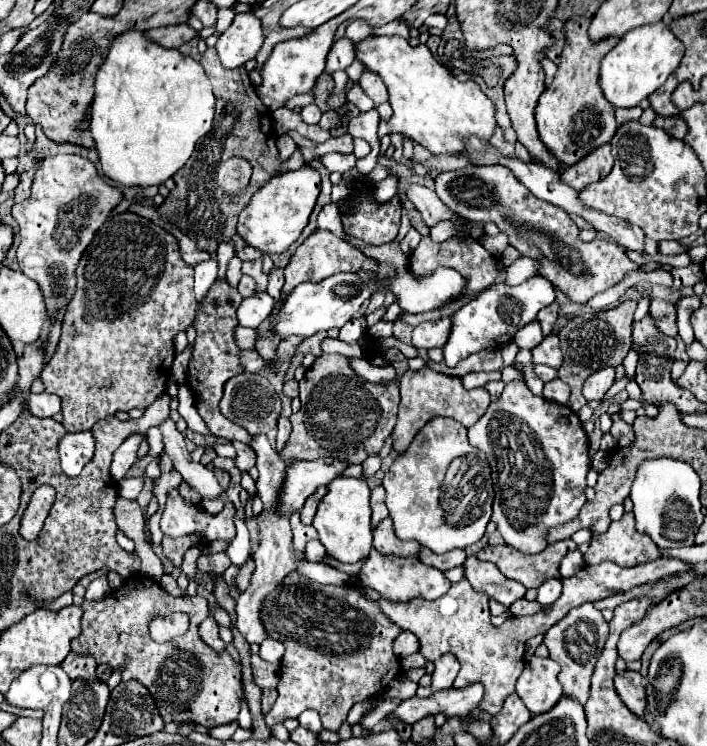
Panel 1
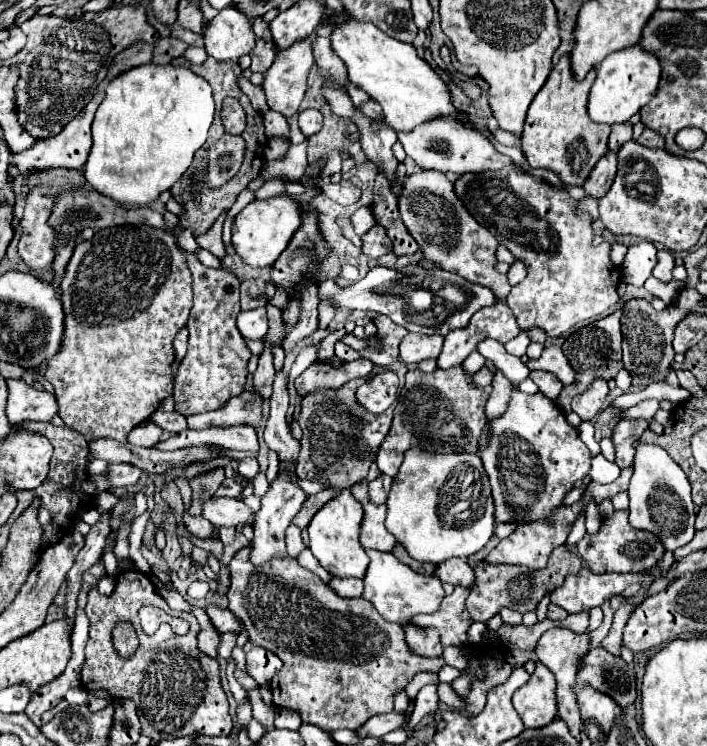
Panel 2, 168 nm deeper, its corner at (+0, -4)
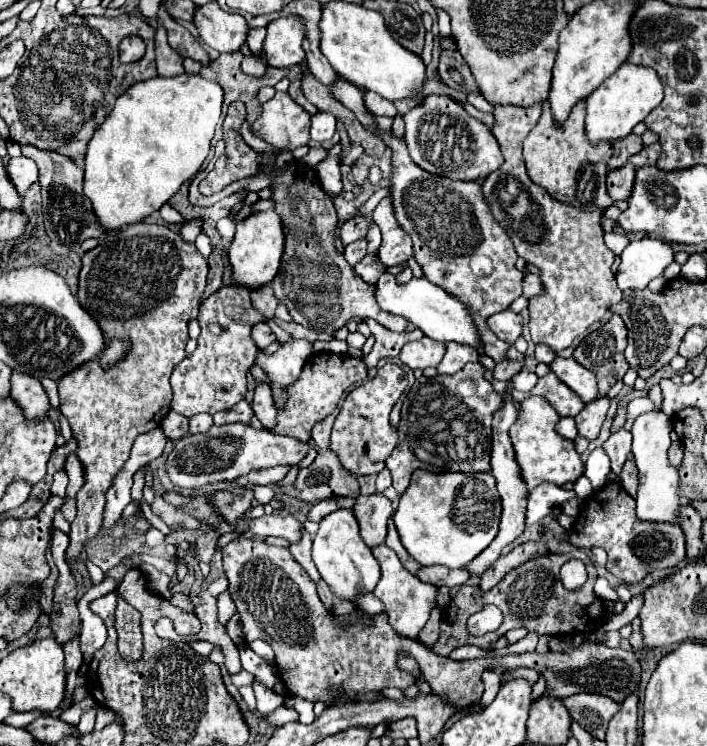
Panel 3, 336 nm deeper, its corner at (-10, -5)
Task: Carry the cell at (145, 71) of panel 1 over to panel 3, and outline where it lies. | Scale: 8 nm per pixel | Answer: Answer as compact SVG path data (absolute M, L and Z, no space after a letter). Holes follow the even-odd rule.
M187 73L177 77L157 75L153 79L131 85L119 95L113 111L95 129L95 135L87 143L83 189L93 203L101 227L115 231L125 225L143 221L153 211L161 209L185 181L195 177L211 151L211 139L221 117L221 105L223 89L215 81Z

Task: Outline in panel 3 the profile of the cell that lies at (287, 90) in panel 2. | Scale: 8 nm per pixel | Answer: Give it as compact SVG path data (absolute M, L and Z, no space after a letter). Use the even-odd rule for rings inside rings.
M275 93L271 101L263 103L263 113L253 123L253 133L277 149L295 149L309 141L309 119L309 113L289 93Z

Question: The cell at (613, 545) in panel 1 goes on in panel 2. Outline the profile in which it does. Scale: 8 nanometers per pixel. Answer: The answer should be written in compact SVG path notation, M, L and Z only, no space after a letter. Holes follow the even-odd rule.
M613 512L613 516L603 518L599 532L593 536L585 534L575 546L577 546L579 556L595 574L643 572L643 570L653 568L657 560L661 560L665 554L665 546L661 546L661 540L657 538L657 534L649 534L645 530L635 530L629 526L627 512Z

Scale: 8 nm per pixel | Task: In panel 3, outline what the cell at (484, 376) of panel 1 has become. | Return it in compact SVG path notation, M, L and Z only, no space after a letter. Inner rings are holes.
M509 361L509 363L497 363L493 369L493 377L497 381L509 381L515 373L519 373L523 367L523 363L519 361Z

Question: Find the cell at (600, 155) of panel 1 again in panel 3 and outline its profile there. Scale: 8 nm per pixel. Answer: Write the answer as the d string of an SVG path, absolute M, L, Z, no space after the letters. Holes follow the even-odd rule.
M627 163L619 169L613 169L607 173L607 193L611 199L627 199L631 195L633 187L633 177L635 175L635 165Z

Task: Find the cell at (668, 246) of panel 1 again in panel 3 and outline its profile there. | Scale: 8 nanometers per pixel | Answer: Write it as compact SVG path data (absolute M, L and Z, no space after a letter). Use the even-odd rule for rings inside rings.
M659 239L631 241L621 253L617 271L619 289L645 289L649 281L663 275L667 265L673 263L673 251Z

